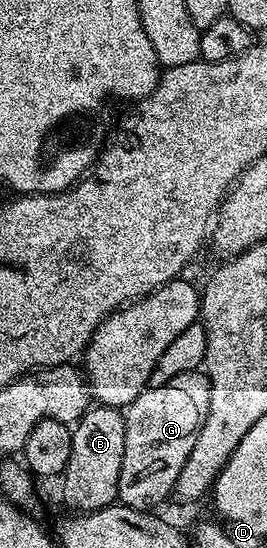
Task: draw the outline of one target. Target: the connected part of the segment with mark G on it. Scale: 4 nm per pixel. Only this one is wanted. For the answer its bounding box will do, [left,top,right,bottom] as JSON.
[117,371,211,511]

